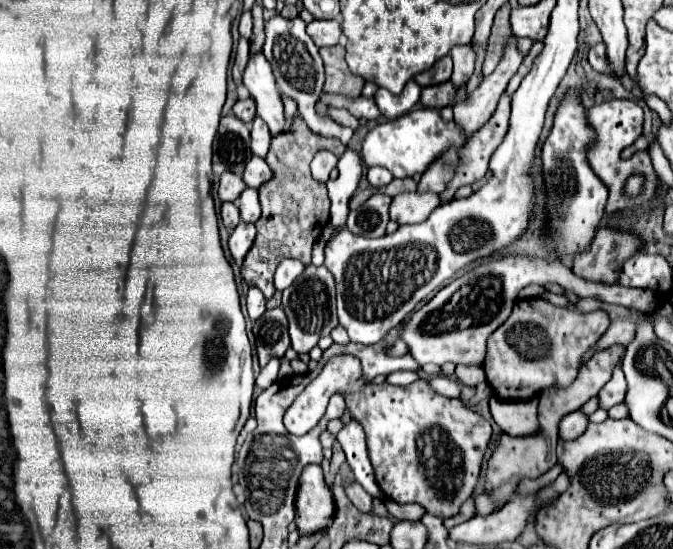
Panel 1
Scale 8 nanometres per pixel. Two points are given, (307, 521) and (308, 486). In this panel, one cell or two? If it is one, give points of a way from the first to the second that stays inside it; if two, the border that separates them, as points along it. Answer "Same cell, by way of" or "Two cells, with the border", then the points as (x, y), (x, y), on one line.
Same cell, by way of (313, 509)

